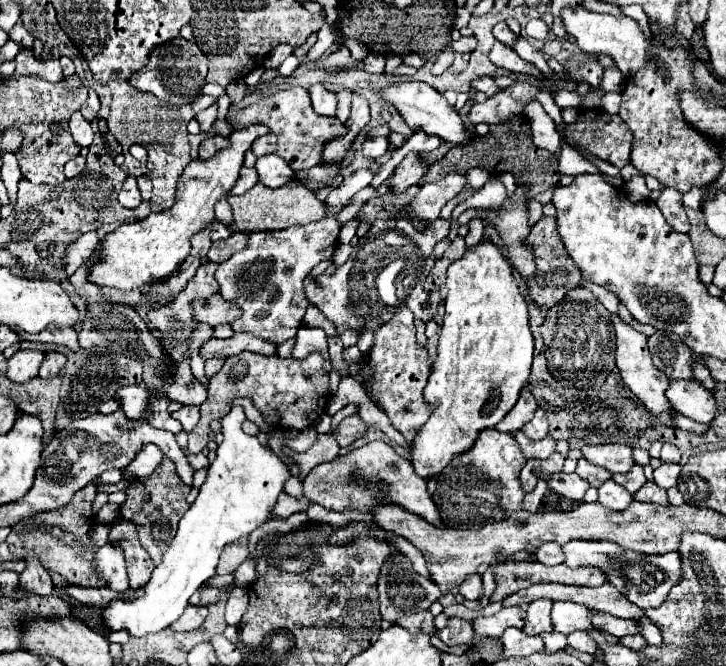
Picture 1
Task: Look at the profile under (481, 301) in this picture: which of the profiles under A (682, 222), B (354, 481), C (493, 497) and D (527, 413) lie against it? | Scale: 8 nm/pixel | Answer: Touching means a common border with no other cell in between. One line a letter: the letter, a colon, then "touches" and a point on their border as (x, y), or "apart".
A: apart
B: touches (416, 473)
C: touches (466, 452)
D: touches (512, 407)

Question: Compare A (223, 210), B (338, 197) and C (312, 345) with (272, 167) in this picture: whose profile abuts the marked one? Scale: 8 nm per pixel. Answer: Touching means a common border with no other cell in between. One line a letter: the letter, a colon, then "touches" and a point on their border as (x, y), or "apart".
A: apart
B: apart
C: apart

